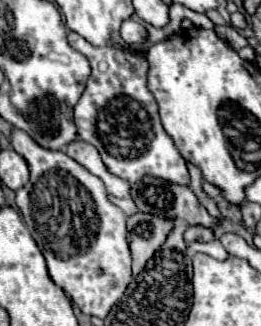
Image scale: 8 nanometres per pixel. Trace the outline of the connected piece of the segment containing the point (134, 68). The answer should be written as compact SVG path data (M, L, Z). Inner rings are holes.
M73 31L67 33L67 41L91 63L91 77L73 109L79 137L97 147L103 163L113 175L119 175L129 183L139 181L143 175L155 175L171 183L189 183L185 159L173 139L165 133L155 97L147 89L147 57L143 53L131 53L129 47L95 47Z

